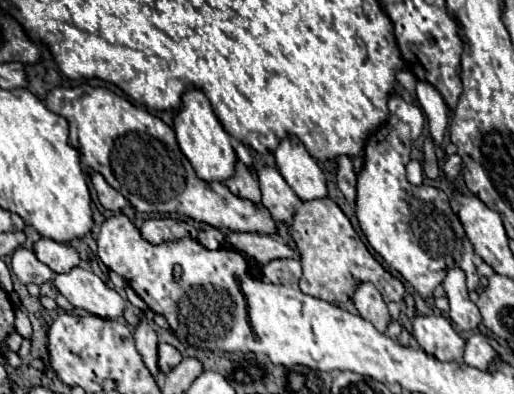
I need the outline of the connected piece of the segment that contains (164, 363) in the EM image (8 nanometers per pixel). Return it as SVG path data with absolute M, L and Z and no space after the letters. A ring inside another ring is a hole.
M159 344L157 346L157 356L159 356L159 370L161 372L169 372L169 370L173 370L179 362L181 362L181 354L179 354L179 350L177 348L173 348L173 346L169 346L169 344Z

